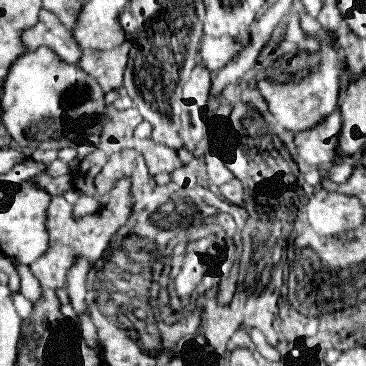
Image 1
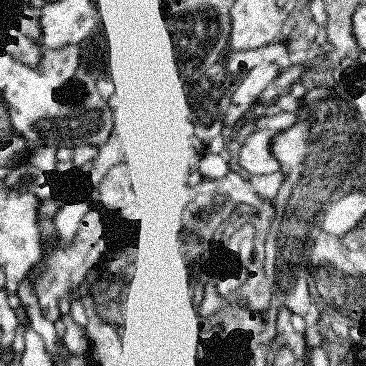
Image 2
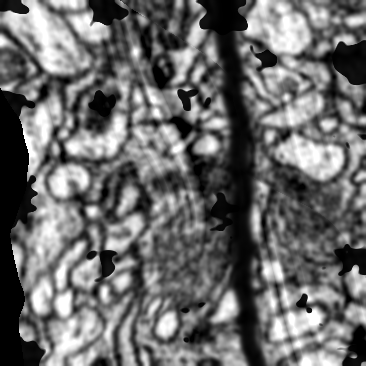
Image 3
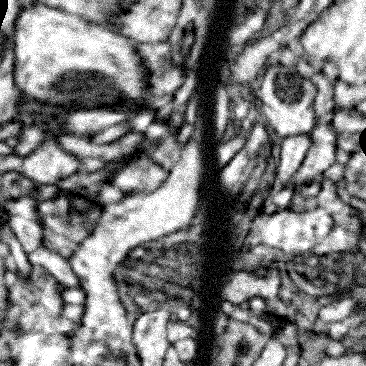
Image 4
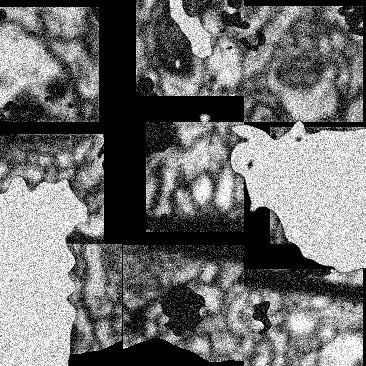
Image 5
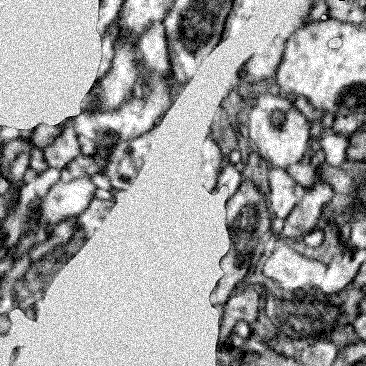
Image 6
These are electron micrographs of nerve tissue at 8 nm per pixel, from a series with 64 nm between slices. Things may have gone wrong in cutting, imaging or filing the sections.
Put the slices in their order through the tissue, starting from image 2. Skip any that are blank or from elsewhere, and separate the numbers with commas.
2, 1, 5, 4, 6, 3

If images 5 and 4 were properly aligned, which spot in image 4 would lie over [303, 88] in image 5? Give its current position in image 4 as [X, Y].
[291, 107]

